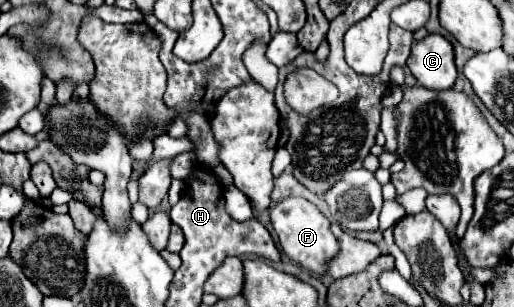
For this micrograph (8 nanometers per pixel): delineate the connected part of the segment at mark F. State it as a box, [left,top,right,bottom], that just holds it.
[269,198,339,274]

